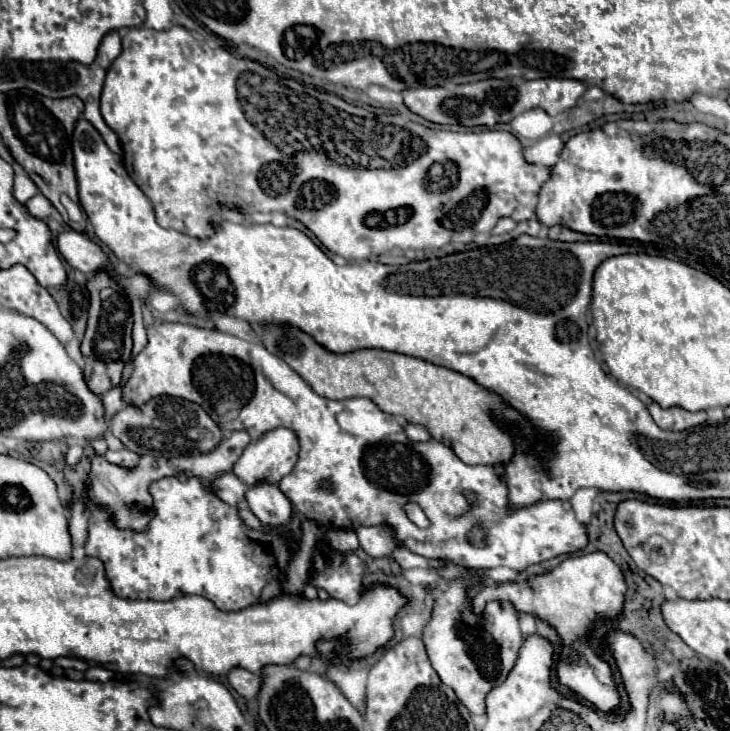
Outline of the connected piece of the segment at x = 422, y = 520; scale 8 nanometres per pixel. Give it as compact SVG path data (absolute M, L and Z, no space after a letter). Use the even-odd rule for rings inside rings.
M405 506L405 512L409 514L409 518L411 518L419 528L429 526L429 520L425 518L425 512L423 512L419 506Z

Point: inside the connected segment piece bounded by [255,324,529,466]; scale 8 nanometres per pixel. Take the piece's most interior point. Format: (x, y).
(456, 410)

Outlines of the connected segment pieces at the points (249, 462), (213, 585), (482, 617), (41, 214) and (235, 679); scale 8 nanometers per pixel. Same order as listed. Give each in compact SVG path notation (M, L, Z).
M275 428L251 442L235 462L235 474L247 484L267 480L277 484L287 476L299 458L299 438L291 428Z
M169 476L155 480L149 486L155 504L155 516L151 518L147 532L137 530L121 530L113 524L113 514L103 508L95 506L91 512L89 528L87 528L87 542L85 552L87 556L95 556L105 566L105 576L119 598L137 598L137 600L171 600L181 594L199 594L211 600L223 612L243 610L253 606L259 600L263 586L277 576L277 560L269 550L269 542L263 542L267 532L251 530L243 518L239 516L237 506L225 504L219 500L211 488L203 486L199 478L191 476L185 482Z
M453 564L439 566L435 570L445 580L445 588L433 600L429 620L423 628L427 656L435 672L449 688L455 690L465 708L471 714L485 714L485 696L507 678L523 644L519 614L511 602L503 600L487 602L481 614L473 610L471 596L483 586L483 580L487 578L485 570L459 570Z
M43 194L33 196L25 206L27 206L27 210L29 210L35 218L47 218L47 216L53 212L53 204L51 204Z
M233 668L229 674L229 684L241 694L245 696L247 700L249 698L255 698L257 696L257 686L261 686L261 682L257 682L257 674L249 672L249 670L243 670L243 668Z

